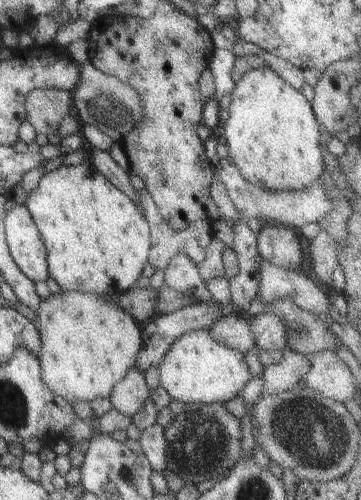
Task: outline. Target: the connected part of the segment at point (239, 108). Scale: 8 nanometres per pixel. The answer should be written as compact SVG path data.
M270 67L244 72L234 83L228 104L228 118L222 126L226 160L238 168L244 180L275 191L310 186L324 170L318 123L311 103L272 71Z

